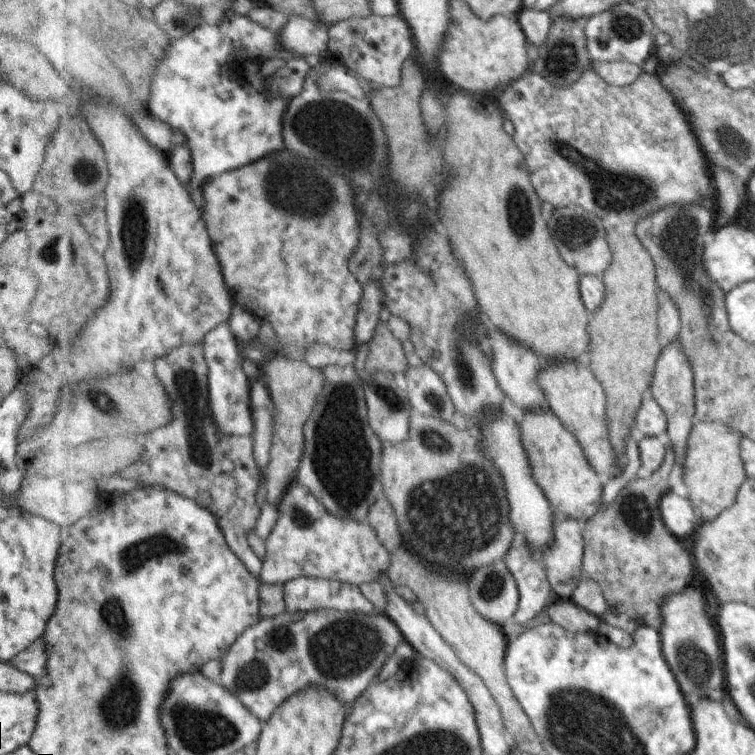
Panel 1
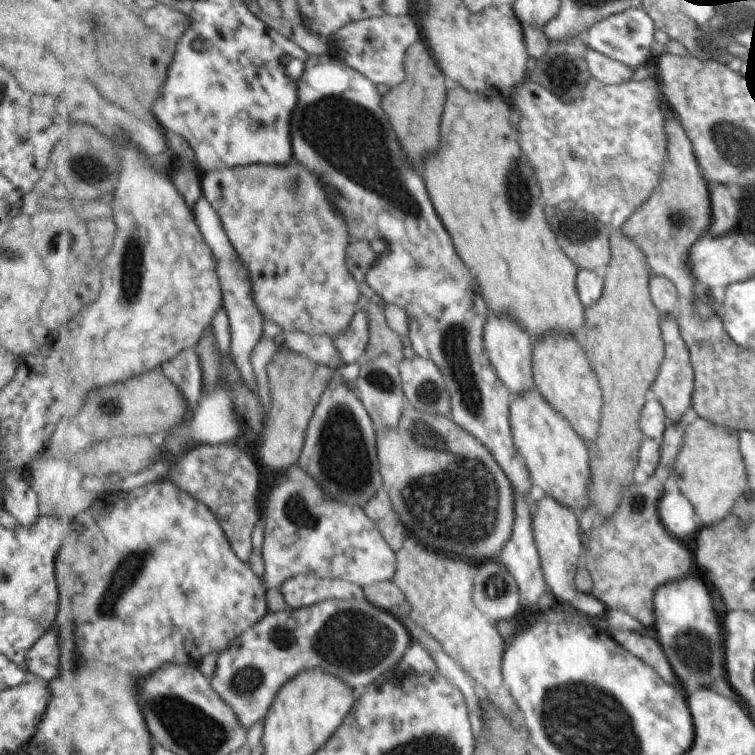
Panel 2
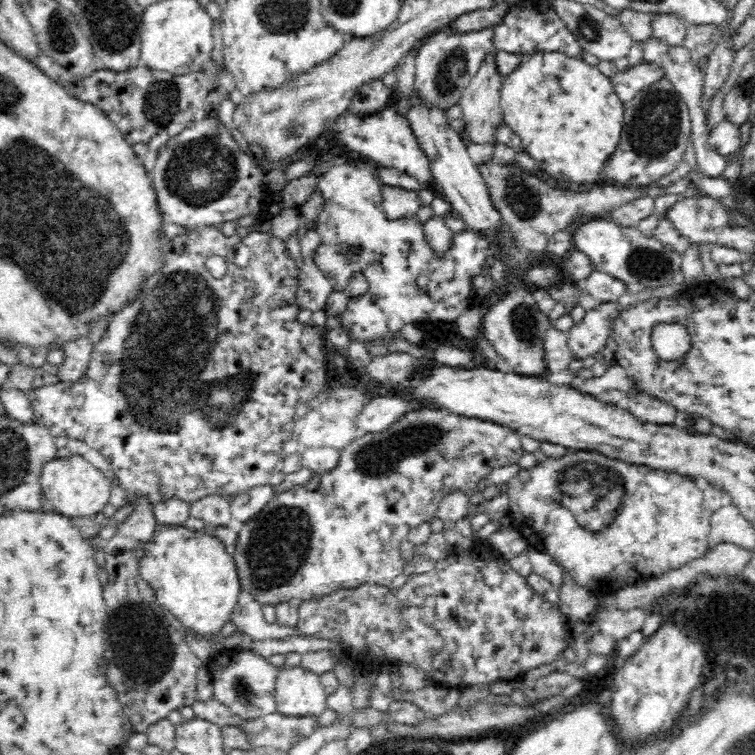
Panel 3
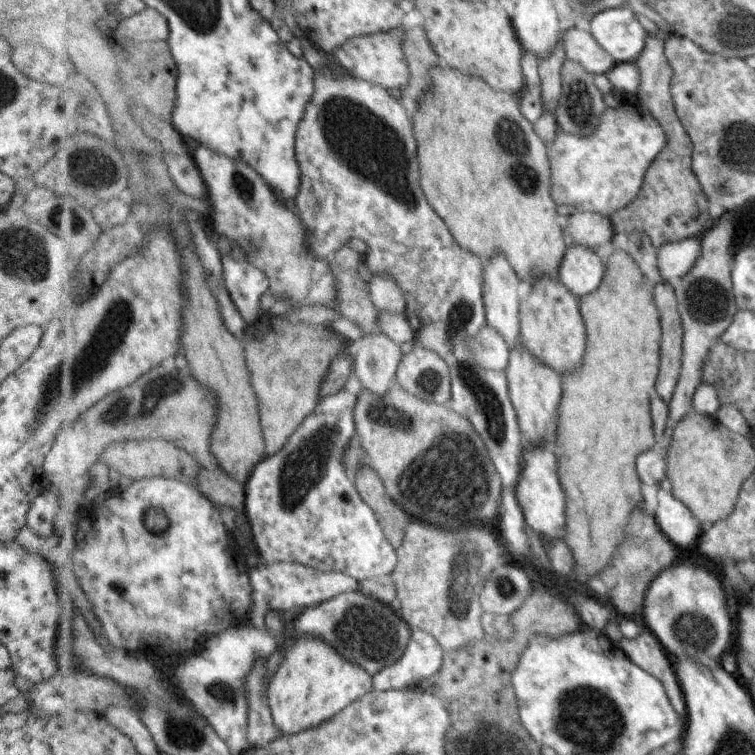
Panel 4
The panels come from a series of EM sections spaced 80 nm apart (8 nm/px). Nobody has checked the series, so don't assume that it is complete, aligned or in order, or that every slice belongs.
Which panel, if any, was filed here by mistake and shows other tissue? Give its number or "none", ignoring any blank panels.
3

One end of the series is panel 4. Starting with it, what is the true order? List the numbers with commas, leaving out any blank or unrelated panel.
4, 2, 1

